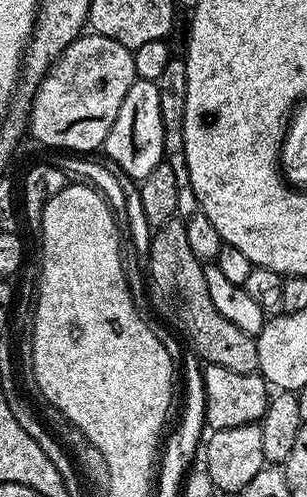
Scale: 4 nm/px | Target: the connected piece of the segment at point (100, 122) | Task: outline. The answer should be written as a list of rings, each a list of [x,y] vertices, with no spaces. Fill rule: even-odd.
[[[96,33],[81,34],[57,60],[45,80],[37,86],[29,109],[28,134],[31,139],[33,135],[34,141],[45,147],[66,147],[65,151],[69,153],[98,150],[104,144],[111,125],[115,125],[119,105],[123,105],[123,97],[127,97],[127,89],[131,89],[136,78],[135,61],[130,48],[119,45],[119,41],[111,41],[111,37]]]

